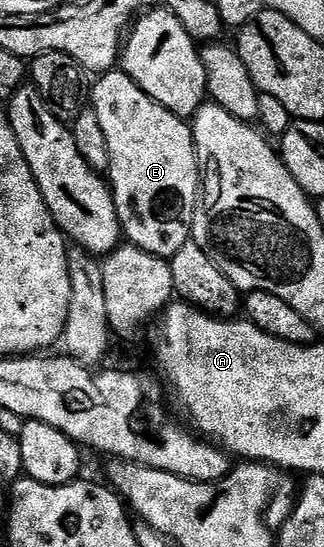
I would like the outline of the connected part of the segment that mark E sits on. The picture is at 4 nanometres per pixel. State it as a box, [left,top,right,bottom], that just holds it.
[90,70,200,258]

